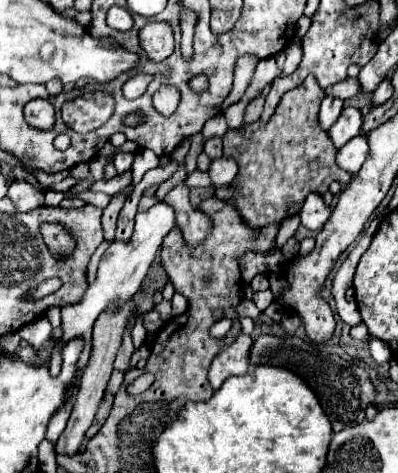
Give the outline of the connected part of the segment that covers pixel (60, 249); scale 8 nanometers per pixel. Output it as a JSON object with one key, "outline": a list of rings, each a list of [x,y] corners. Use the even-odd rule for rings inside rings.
{"outline":[[[43,223],[41,225],[41,235],[45,239],[47,249],[57,259],[65,259],[65,257],[69,257],[75,251],[77,239],[71,235],[71,231],[65,225],[59,225],[59,223]]]}

